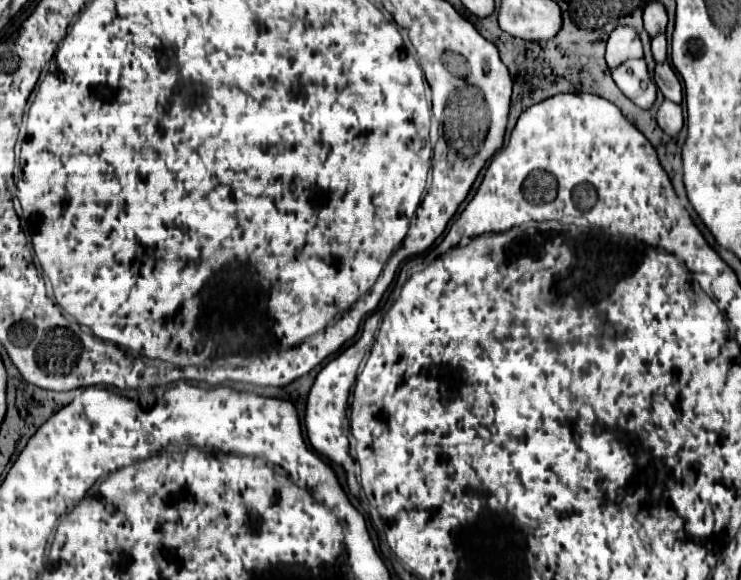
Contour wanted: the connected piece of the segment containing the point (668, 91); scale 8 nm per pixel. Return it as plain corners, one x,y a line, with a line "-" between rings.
667,61
655,65
653,79
655,79
657,87
661,89
661,93
665,95
665,99
671,99
671,101
675,101
675,103
681,103
681,99
683,99
681,83
679,83
677,75
673,73
673,69
671,69
671,65
669,65

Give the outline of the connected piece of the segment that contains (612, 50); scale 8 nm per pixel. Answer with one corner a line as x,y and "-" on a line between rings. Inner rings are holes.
619,25
609,35
607,57
605,57
607,65
617,67
619,63
623,63
631,57
643,57
639,33
633,25

